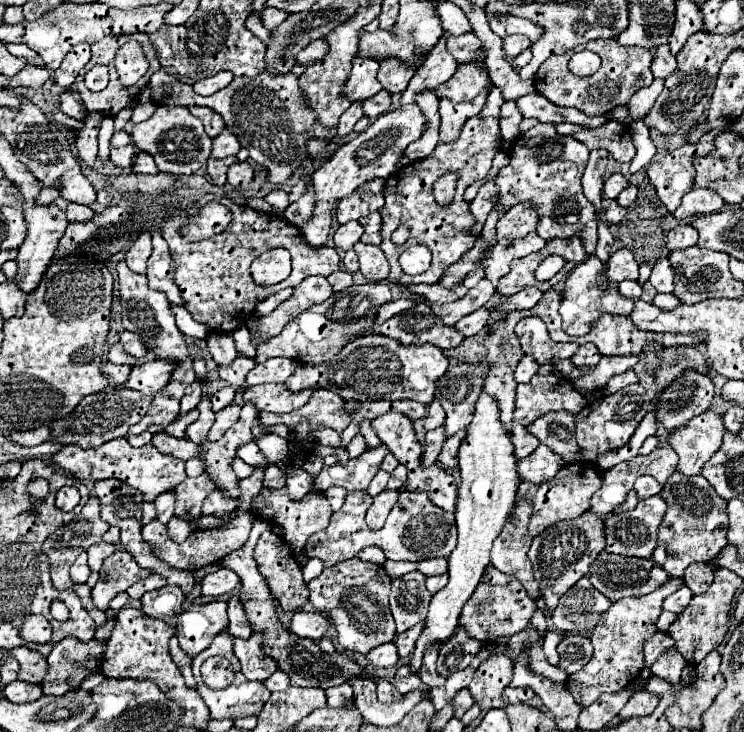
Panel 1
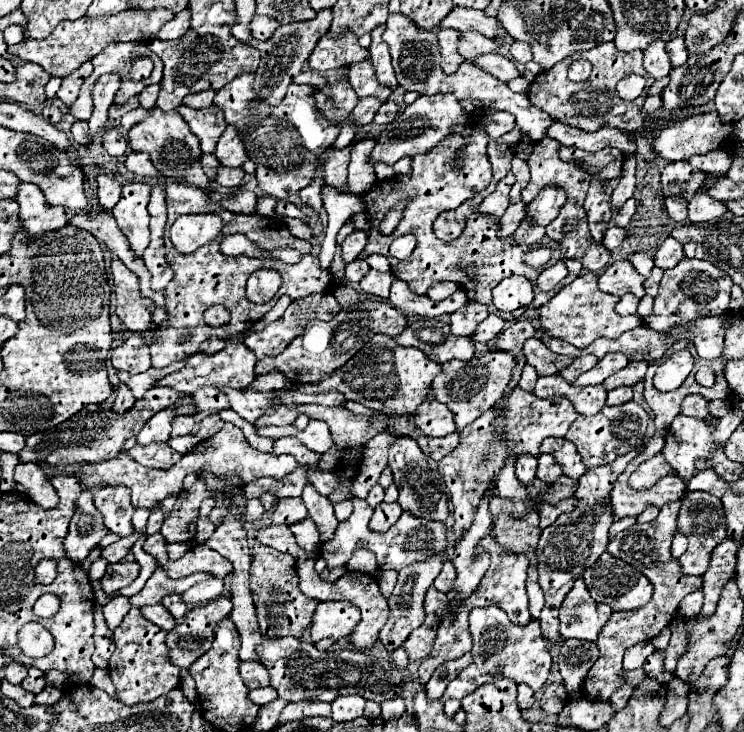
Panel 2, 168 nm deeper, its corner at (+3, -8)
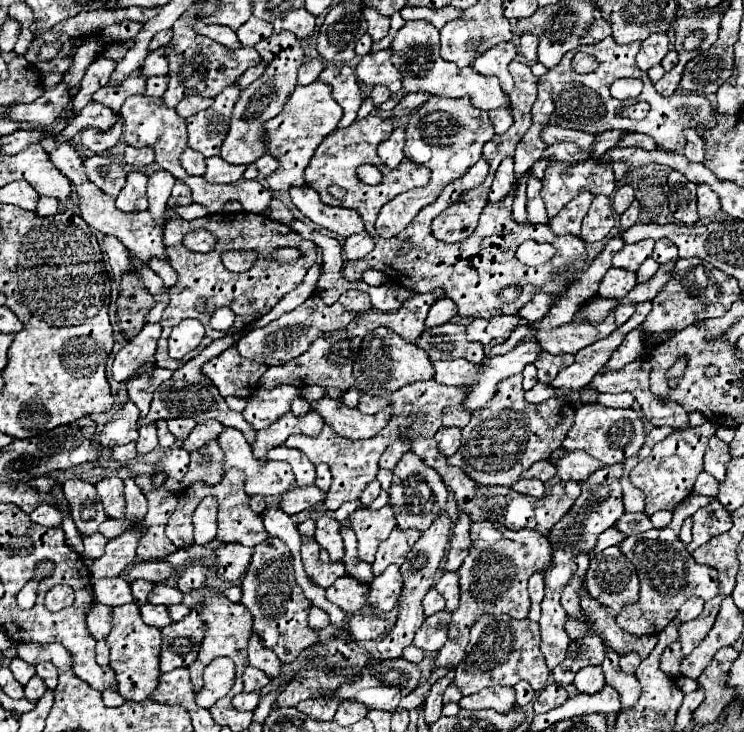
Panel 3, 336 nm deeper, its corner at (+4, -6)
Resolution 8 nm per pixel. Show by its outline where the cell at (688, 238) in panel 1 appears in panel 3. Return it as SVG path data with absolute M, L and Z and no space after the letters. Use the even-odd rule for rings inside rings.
M659 239L659 241L655 243L653 259L655 259L657 263L661 263L661 265L665 265L667 261L679 259L679 257L677 257L677 249L675 249L675 243L671 243L671 241L667 241L667 239Z

